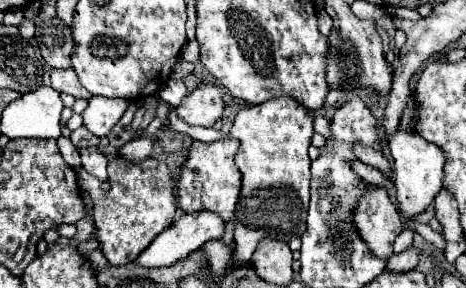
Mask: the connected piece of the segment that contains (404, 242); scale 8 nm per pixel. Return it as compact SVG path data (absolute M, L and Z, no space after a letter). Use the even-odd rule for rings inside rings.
M403 230L403 232L397 236L395 244L393 244L393 254L403 252L403 250L409 248L411 244L413 244L413 232L411 232L411 230Z

